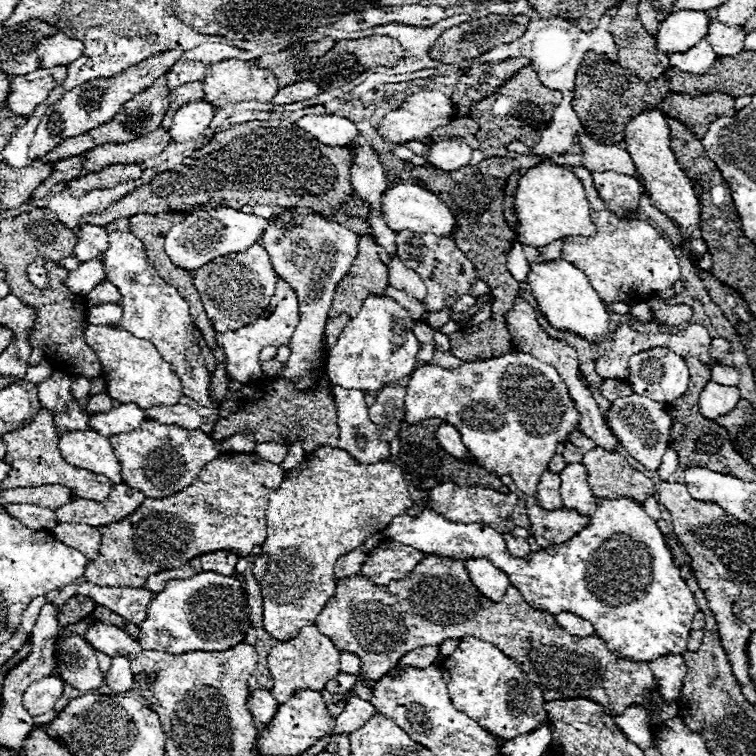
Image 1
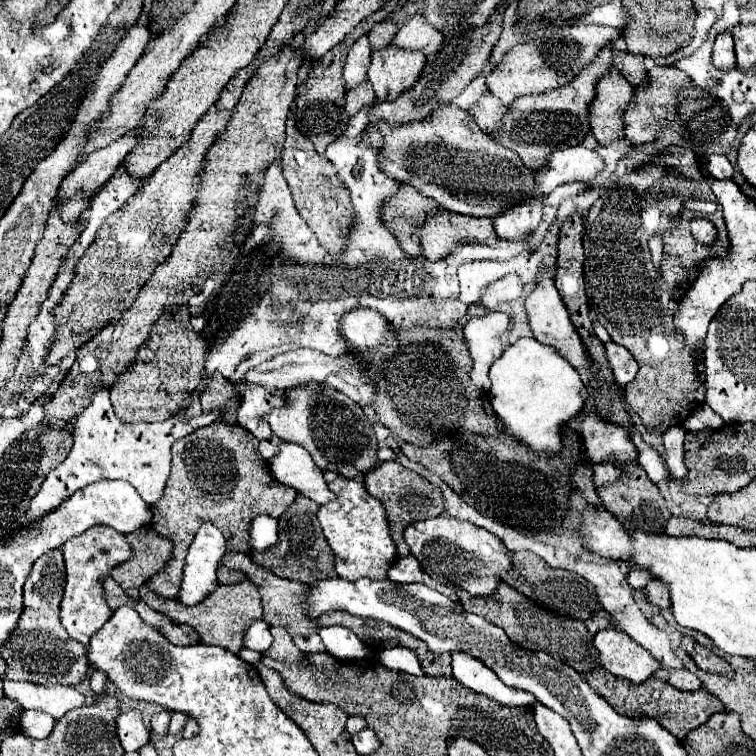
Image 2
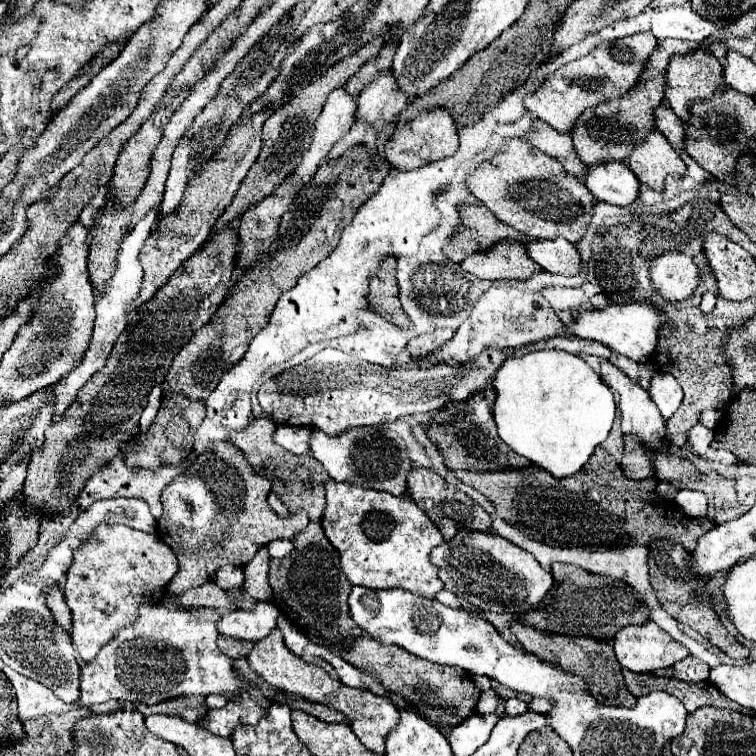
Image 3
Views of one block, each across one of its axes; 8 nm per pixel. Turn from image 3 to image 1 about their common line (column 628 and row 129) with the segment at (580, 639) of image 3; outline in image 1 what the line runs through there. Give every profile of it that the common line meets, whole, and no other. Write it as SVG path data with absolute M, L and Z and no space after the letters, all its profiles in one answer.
M668 92L668 96L662 100L660 110L664 110L664 116L678 116L684 120L692 132L696 132L696 138L702 138L710 126L720 116L734 116L736 98L724 92L712 92L712 94L700 94L700 96L688 96L682 92Z

